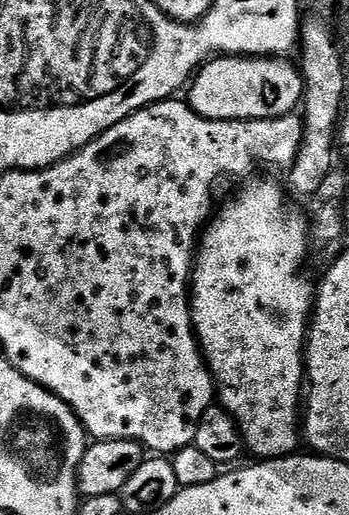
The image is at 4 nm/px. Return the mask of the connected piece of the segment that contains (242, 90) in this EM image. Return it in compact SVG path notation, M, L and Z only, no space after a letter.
M224 55L212 58L203 64L190 84L190 107L202 119L276 119L292 114L302 104L304 85L298 66L291 64L287 57L244 57L242 55Z

